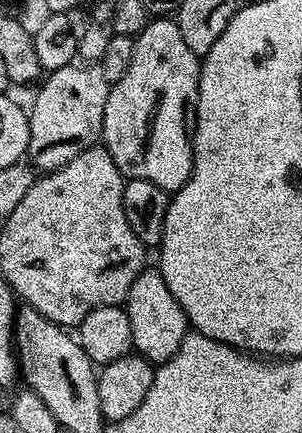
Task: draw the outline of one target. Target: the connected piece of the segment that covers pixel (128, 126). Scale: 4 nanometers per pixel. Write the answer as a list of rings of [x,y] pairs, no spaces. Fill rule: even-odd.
[[[170,17],[151,18],[134,39],[128,73],[112,84],[110,96],[104,105],[101,142],[126,179],[152,181],[152,185],[160,185],[160,189],[168,193],[180,190],[190,180],[190,174],[194,172],[194,145],[188,123],[186,127],[186,114],[189,111],[191,114],[198,102],[199,74],[199,56],[194,55],[188,45],[184,45],[177,22]]]

